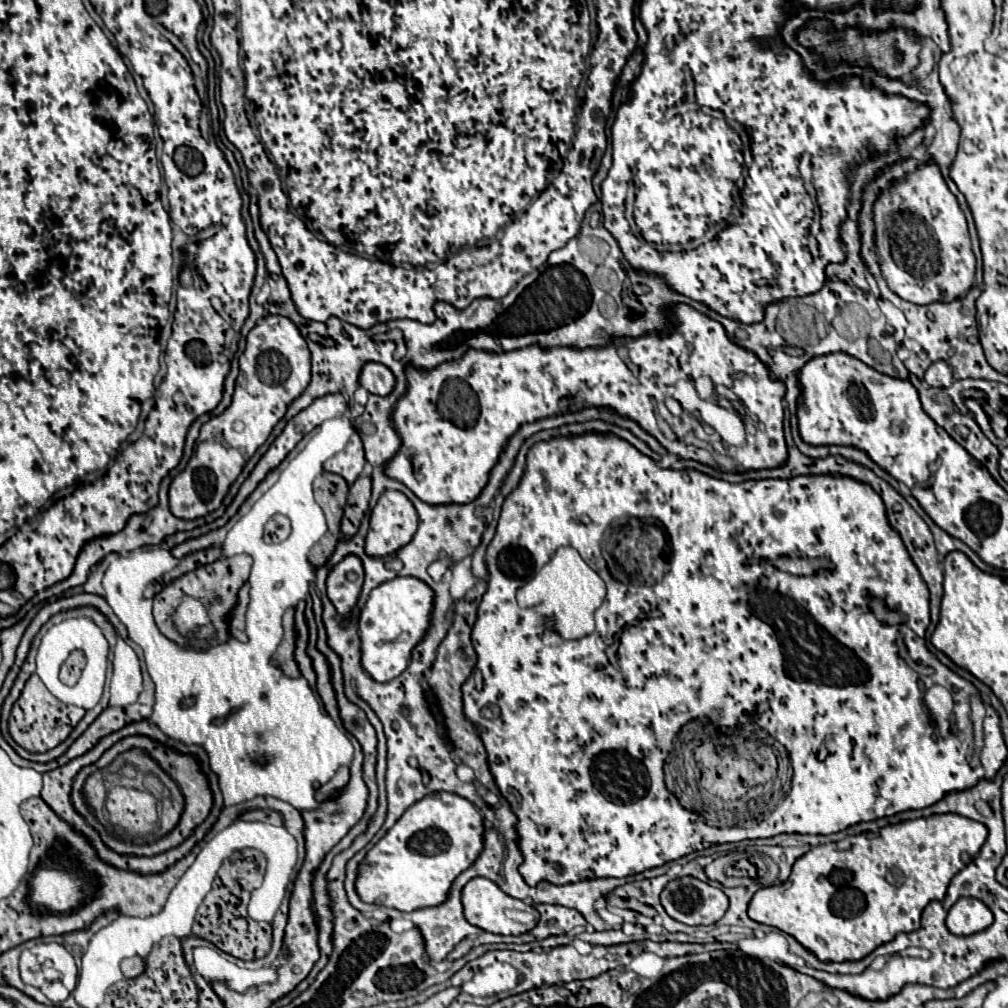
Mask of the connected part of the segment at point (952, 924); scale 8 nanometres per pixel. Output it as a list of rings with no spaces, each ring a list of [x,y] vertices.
[[[960,898],[948,912],[946,926],[956,936],[972,936],[986,930],[994,922],[986,904],[976,898]]]

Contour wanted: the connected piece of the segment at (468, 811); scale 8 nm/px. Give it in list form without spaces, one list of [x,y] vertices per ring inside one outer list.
[[[450,792],[424,796],[408,808],[394,828],[360,864],[356,890],[362,902],[412,912],[446,902],[454,880],[484,850],[484,818],[466,798]]]

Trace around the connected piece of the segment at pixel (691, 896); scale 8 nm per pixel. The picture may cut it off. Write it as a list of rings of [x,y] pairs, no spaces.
[[[690,876],[668,882],[660,900],[674,920],[688,926],[716,924],[728,912],[728,898],[720,888]]]

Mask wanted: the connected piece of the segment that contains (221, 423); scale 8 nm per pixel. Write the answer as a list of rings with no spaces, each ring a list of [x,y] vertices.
[[[266,316],[256,324],[240,356],[240,376],[230,408],[210,418],[196,440],[194,454],[184,472],[170,484],[170,512],[182,520],[196,520],[218,510],[244,464],[266,442],[288,406],[310,384],[310,350],[298,328],[284,316]]]

